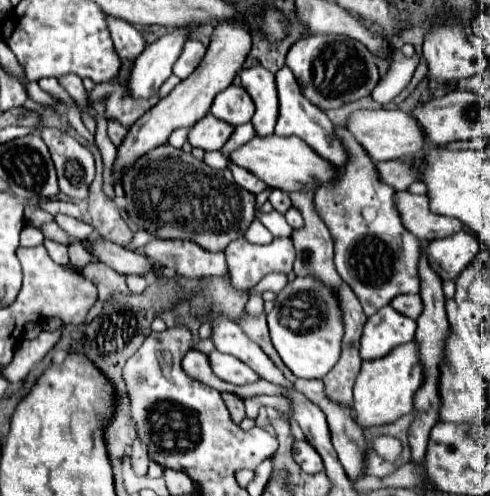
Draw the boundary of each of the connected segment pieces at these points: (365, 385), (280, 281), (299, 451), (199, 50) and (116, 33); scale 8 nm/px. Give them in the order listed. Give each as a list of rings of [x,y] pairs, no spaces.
[[[411,340],[403,346],[397,346],[391,350],[391,354],[375,360],[365,360],[361,366],[361,372],[355,382],[353,390],[353,412],[357,414],[357,422],[363,428],[389,424],[403,414],[409,414],[413,410],[413,398],[417,390],[423,386],[425,380],[425,366],[419,360],[419,342]]]
[[[271,274],[271,276],[263,278],[255,288],[251,288],[249,296],[261,296],[265,290],[271,290],[271,292],[279,294],[285,286],[287,286],[287,276],[285,274]]]
[[[299,440],[293,444],[293,458],[309,474],[323,470],[323,460],[319,458],[317,450],[311,448],[311,444],[307,440]]]
[[[187,40],[183,50],[181,50],[181,56],[177,58],[177,62],[173,66],[173,74],[179,76],[181,80],[187,78],[199,66],[199,62],[203,60],[205,50],[207,48],[199,40]]]
[[[105,16],[105,20],[107,20],[107,24],[111,24],[111,38],[115,42],[115,50],[121,56],[121,60],[125,60],[125,58],[135,60],[141,54],[141,50],[145,48],[141,32],[137,32],[133,24],[129,24],[127,20],[121,20],[121,18]]]

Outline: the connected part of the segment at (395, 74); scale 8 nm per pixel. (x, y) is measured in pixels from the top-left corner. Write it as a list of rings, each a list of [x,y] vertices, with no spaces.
[[[415,54],[413,58],[395,58],[393,64],[389,66],[387,74],[381,78],[381,82],[373,90],[373,100],[379,102],[381,106],[389,104],[413,78],[413,72],[419,64],[419,56]]]

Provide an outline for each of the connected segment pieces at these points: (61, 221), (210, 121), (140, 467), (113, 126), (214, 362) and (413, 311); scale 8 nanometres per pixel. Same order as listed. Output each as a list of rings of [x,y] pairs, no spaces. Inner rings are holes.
[[[55,214],[55,222],[57,222],[69,236],[73,236],[75,240],[87,240],[87,238],[93,234],[93,226],[89,226],[87,222],[75,220],[75,218],[71,218],[71,216],[65,216],[65,214]]]
[[[211,112],[201,118],[187,136],[187,142],[193,148],[203,148],[203,150],[221,150],[223,144],[227,142],[227,138],[231,136],[233,126],[215,118]]]
[[[135,440],[135,442],[133,442],[133,454],[131,454],[131,458],[133,458],[133,466],[135,466],[137,474],[139,474],[139,476],[147,474],[149,454],[147,454],[147,446],[145,446],[141,440]]]
[[[111,120],[111,122],[109,122],[109,138],[111,138],[111,142],[113,142],[115,146],[119,146],[119,142],[123,140],[125,134],[127,134],[127,130],[125,130],[117,120]]]
[[[213,350],[209,354],[209,362],[211,362],[213,372],[225,382],[251,384],[251,382],[259,380],[259,374],[255,374],[245,362],[239,362],[239,358],[235,358],[231,354],[223,354],[223,352]]]
[[[403,294],[403,296],[397,296],[391,300],[391,306],[395,310],[399,310],[401,314],[417,320],[419,314],[423,312],[423,302],[421,302],[421,296],[419,294]]]

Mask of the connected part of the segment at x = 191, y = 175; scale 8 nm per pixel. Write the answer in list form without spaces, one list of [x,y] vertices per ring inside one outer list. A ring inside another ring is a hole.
[[[169,144],[139,158],[139,162],[125,172],[123,188],[131,222],[161,238],[193,240],[213,252],[223,252],[231,240],[243,236],[255,218],[255,194],[239,190],[229,168],[213,170],[205,162]],[[127,188],[133,192],[127,192]]]

